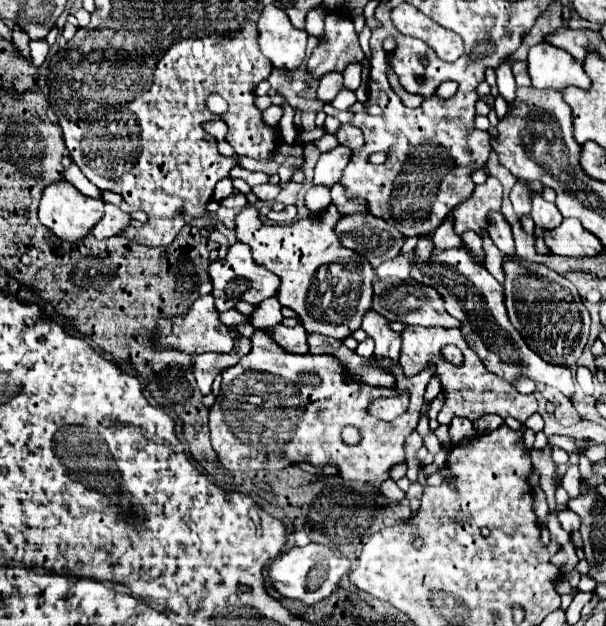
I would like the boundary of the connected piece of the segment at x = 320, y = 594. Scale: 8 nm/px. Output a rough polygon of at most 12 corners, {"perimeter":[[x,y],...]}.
{"perimeter":[[322,544],[290,548],[268,566],[272,588],[312,606],[350,562]]}

